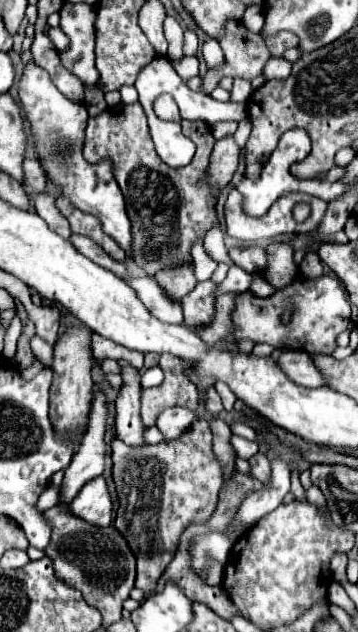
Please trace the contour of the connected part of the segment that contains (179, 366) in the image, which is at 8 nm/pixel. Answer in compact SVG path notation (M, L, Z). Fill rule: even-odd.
M162 354L158 366L164 372L164 382L142 390L140 418L146 426L154 426L158 414L168 406L186 406L196 410L200 402L196 386L186 376L186 370L190 368L188 360L176 358L172 354Z

